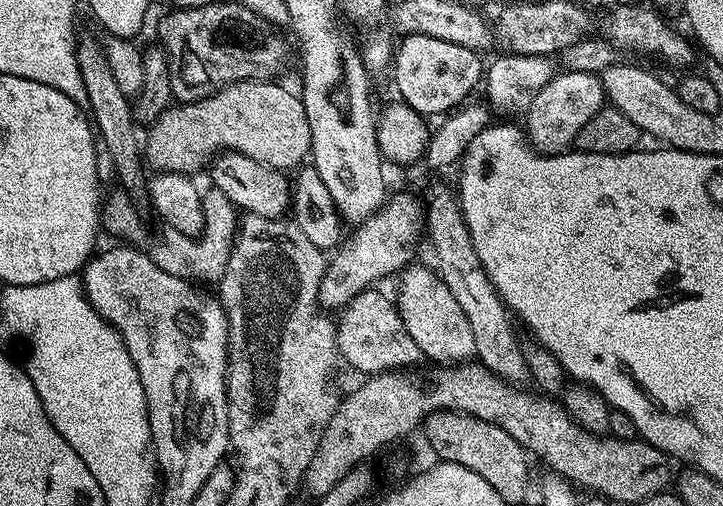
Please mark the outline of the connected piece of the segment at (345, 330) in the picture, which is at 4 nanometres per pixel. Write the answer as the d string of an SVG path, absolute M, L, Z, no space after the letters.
M376 291L360 292L339 313L336 337L341 357L347 363L349 360L358 371L364 372L360 374L408 370L411 364L421 363L418 342L410 338L410 330L406 330L402 322L399 307Z

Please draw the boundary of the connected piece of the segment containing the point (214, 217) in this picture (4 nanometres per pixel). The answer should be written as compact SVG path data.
M215 186L209 187L202 196L202 210L204 211L204 228L198 236L187 236L178 230L167 226L161 227L160 237L150 247L153 262L166 274L174 274L174 278L191 280L200 286L212 286L224 276L228 269L232 248L236 245L236 237L241 222L238 209L222 190Z

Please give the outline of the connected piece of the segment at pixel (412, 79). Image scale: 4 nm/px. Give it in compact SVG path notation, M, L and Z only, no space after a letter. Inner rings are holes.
M414 34L413 36L406 36L399 42L401 44L398 44L398 47L395 49L394 67L391 69L390 76L393 76L393 78L396 79L396 88L398 91L400 91L400 94L398 94L399 99L412 107L413 110L420 113L421 116L425 118L431 118L431 116L438 116L437 118L443 117L445 114L459 109L461 105L463 105L465 101L469 99L467 96L470 95L476 87L478 87L478 89L481 87L482 77L486 72L486 64L485 61L480 61L481 57L477 55L477 53L473 52L471 48L467 48L466 46L458 46L454 42L442 42L442 38L430 38L426 34Z

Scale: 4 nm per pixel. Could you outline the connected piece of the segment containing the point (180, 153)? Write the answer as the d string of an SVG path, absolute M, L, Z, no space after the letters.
M243 80L204 100L168 107L149 127L152 129L148 140L146 136L147 163L152 163L157 173L196 174L217 154L241 152L271 168L299 169L312 150L310 122L299 95L276 83L280 82Z

